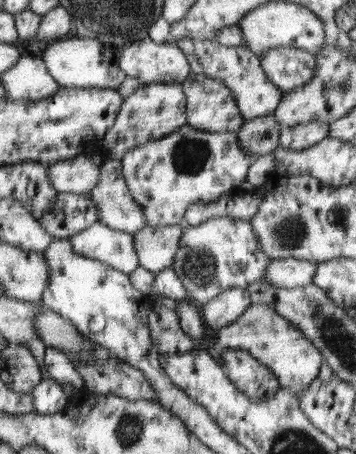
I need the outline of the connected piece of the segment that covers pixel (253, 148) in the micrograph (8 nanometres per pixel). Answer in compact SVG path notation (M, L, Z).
M273 115L245 119L244 125L237 133L238 140L246 152L252 152L252 155L257 158L273 152L279 144L281 128Z

